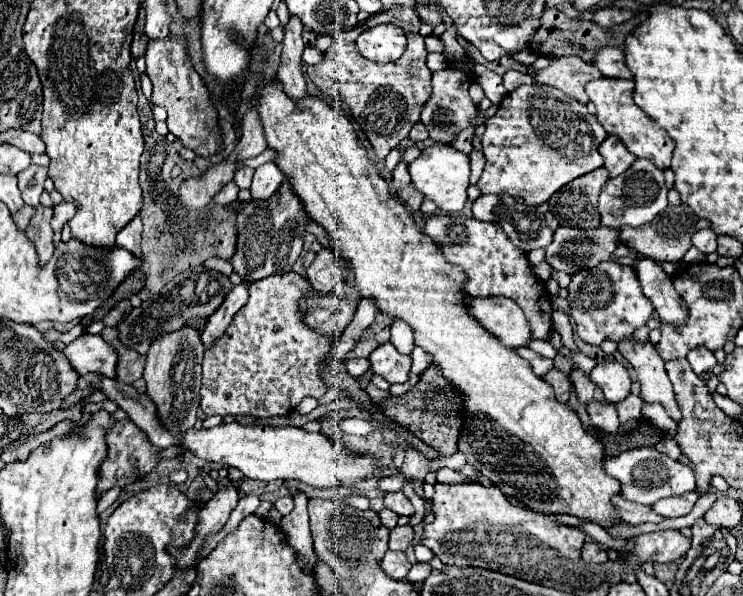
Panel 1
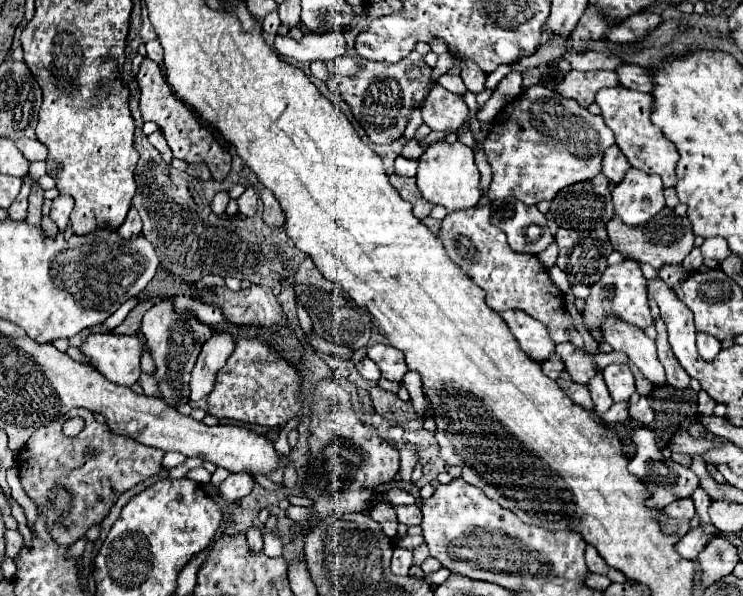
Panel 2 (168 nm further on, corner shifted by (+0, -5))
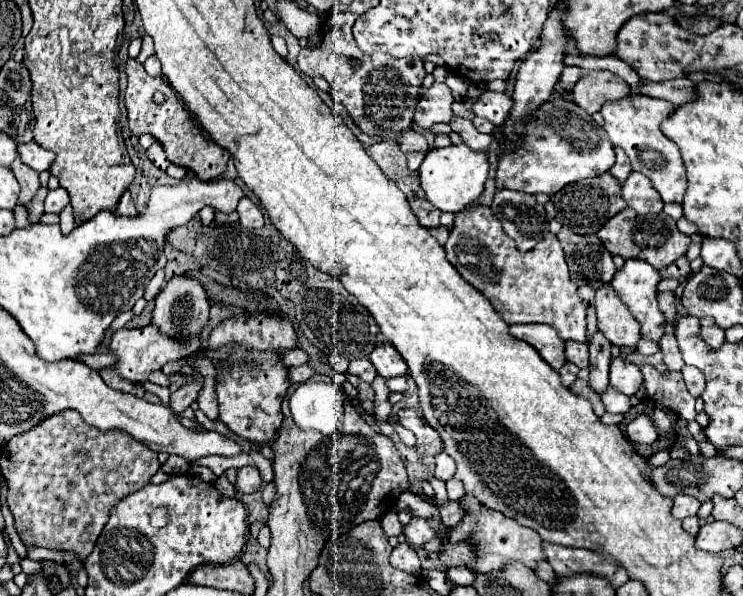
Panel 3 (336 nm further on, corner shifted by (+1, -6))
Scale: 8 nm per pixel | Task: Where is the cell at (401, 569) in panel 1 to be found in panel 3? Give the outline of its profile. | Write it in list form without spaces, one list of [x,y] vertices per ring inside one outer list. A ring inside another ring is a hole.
[[[398,543],[390,555],[390,565],[394,569],[400,569],[404,573],[410,573],[410,575],[420,575],[422,569],[420,569],[420,559],[414,551],[412,545],[408,543]]]

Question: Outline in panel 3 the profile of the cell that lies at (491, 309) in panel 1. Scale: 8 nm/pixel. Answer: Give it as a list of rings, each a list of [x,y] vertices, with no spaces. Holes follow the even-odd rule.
[[[532,323],[532,325],[510,325],[510,335],[530,343],[552,369],[558,371],[564,365],[564,361],[566,361],[564,341],[556,335],[556,331],[552,327],[536,325],[536,323]]]

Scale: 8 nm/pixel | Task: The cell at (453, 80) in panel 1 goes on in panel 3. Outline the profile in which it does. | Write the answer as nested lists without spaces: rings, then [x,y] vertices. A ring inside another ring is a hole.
[[[434,83],[430,89],[422,91],[422,97],[416,105],[414,125],[428,129],[434,123],[450,123],[452,119],[452,91],[446,83]]]

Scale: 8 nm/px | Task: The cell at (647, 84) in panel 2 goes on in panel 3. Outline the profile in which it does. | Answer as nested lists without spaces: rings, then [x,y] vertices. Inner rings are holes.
[[[678,77],[678,79],[670,79],[670,81],[648,81],[648,79],[640,79],[640,93],[648,95],[648,97],[658,97],[658,99],[666,99],[674,105],[692,101],[692,91],[694,91],[694,83],[686,77]]]

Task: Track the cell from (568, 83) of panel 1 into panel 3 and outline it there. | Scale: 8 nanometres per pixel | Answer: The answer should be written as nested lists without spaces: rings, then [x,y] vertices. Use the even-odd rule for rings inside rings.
[[[592,71],[578,79],[570,91],[570,99],[592,115],[600,111],[604,101],[614,101],[628,93],[630,85],[622,77],[610,71]]]

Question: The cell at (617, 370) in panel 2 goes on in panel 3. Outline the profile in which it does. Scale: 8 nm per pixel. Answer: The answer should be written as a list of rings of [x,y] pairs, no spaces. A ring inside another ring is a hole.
[[[622,357],[612,359],[612,363],[610,363],[610,385],[616,391],[632,397],[638,391],[640,383],[642,383],[640,367],[626,363]]]

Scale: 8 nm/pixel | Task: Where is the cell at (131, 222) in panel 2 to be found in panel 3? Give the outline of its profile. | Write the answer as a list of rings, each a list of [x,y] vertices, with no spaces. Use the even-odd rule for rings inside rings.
[[[128,191],[120,197],[116,215],[120,215],[120,217],[136,217],[136,215],[138,215],[138,213],[136,213],[136,207],[134,207],[134,201],[130,199],[130,193],[128,193]]]

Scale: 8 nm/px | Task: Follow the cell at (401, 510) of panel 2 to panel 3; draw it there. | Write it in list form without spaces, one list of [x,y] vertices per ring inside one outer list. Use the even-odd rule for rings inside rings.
[[[412,517],[410,523],[404,525],[402,533],[406,535],[408,543],[414,543],[414,545],[422,545],[434,537],[434,531],[428,527],[428,523],[422,517]]]

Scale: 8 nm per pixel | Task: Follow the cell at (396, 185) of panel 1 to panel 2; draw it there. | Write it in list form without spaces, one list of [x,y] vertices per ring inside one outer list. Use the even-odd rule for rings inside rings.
[[[397,156],[395,170],[397,170],[399,176],[415,176],[415,172],[417,172],[417,160],[409,160],[409,158]]]

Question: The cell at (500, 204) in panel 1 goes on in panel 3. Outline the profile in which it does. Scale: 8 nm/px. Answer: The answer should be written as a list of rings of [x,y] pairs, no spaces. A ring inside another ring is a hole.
[[[502,189],[494,197],[492,211],[494,217],[502,223],[506,235],[514,239],[520,251],[534,249],[548,231],[546,211],[542,205],[536,203],[534,195]]]

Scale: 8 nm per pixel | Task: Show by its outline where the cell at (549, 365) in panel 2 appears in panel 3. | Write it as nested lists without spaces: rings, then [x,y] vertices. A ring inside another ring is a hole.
[[[566,361],[558,373],[560,373],[560,381],[562,381],[562,385],[564,385],[564,387],[570,387],[570,385],[576,381],[576,373],[578,373],[578,367]]]

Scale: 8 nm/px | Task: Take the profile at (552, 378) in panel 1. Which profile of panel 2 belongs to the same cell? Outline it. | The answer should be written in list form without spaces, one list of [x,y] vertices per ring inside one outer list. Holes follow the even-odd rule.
[[[557,380],[557,384],[565,390],[565,394],[579,406],[583,406],[585,410],[593,410],[593,402],[591,402],[591,396],[589,396],[589,386],[581,386],[577,382],[571,382],[571,380]]]

